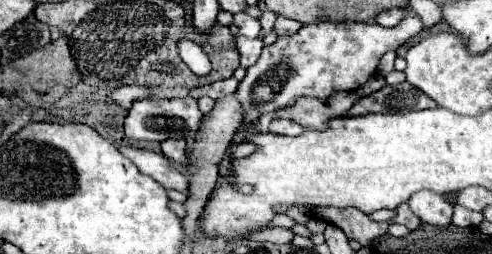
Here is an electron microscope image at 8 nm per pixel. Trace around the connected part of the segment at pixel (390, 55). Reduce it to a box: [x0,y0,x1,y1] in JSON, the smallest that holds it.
[378,51,396,76]

